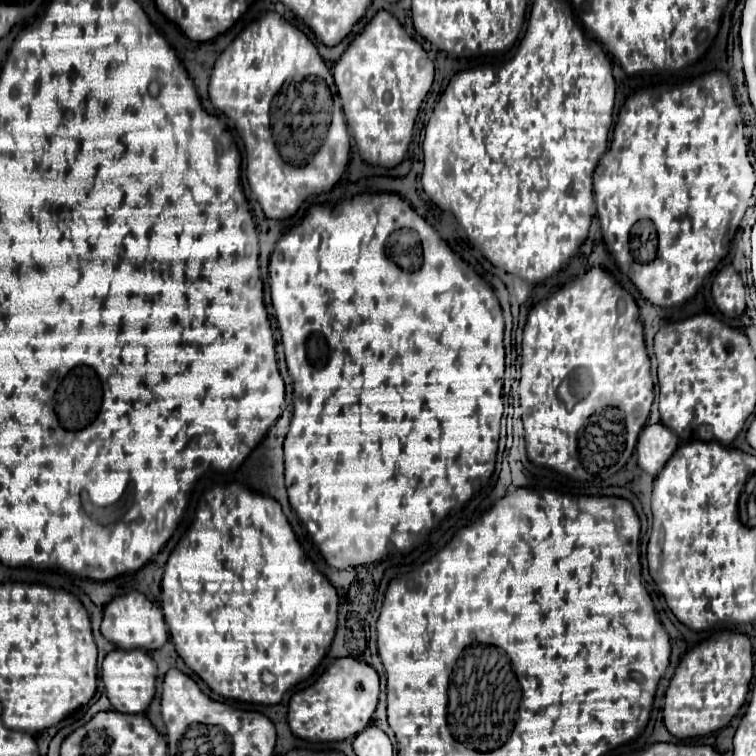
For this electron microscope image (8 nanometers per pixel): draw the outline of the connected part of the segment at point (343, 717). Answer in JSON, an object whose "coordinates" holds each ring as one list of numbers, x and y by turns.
{"coordinates":[[355,657,337,659,311,687,297,691,289,701,289,727,307,741,343,741,361,733,377,707,379,675]]}

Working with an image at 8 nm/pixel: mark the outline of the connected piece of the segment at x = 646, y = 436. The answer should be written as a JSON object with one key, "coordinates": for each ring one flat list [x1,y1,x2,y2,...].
{"coordinates":[[663,423,647,425,637,441,637,465,649,475,657,475,677,445,679,437]]}

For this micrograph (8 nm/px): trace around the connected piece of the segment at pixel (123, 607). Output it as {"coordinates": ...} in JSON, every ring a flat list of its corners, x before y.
{"coordinates":[[129,591,125,595,117,595,105,605,101,635,107,641,115,643,119,649,145,649,145,651,159,649,169,639,161,609,155,603,151,603,141,591]]}

